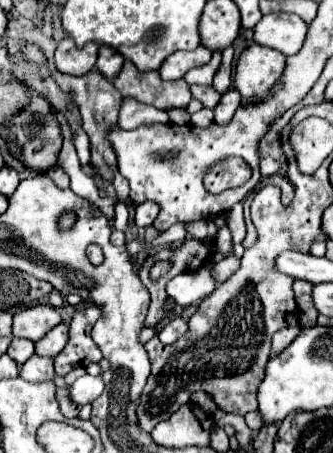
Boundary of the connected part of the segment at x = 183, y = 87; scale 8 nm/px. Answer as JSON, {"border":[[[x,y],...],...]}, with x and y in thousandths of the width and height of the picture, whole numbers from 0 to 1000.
{"border":[[[375,135],[363,161],[339,174],[339,188],[369,214],[405,214],[423,227],[489,245],[562,241],[574,223],[568,188],[550,174],[489,179],[471,157],[411,157],[387,135]]]}

